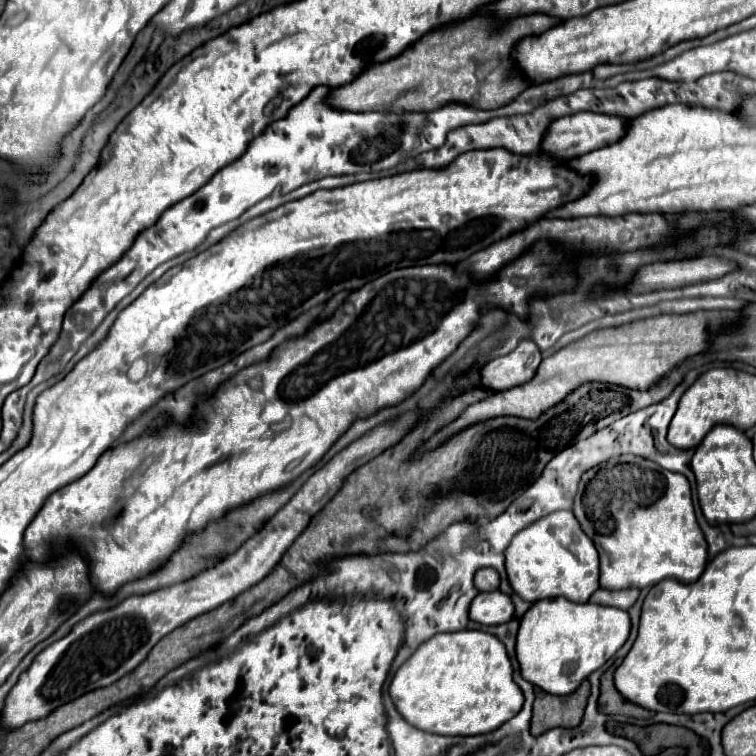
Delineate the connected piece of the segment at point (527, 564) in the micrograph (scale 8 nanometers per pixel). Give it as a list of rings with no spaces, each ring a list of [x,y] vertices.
[[[571,510],[551,512],[517,532],[505,550],[505,568],[511,588],[527,602],[557,596],[565,596],[571,602],[587,602],[599,588],[597,550]]]

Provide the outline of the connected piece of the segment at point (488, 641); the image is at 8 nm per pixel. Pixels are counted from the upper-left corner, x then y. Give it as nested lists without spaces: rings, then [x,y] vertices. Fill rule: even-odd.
[[[481,630],[443,632],[431,636],[395,672],[389,686],[401,716],[431,734],[475,736],[497,730],[523,706],[523,692],[513,682],[513,670],[503,642]]]

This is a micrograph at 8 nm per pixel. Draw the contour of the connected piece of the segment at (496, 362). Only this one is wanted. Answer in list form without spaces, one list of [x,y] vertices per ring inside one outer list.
[[[531,340],[519,342],[519,346],[501,358],[493,358],[483,366],[481,384],[489,390],[507,390],[517,384],[525,384],[535,376],[541,362],[541,350]]]

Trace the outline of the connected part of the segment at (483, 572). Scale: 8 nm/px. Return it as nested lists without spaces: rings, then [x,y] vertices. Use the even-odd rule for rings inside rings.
[[[479,568],[475,572],[475,588],[479,592],[497,590],[499,588],[499,574],[493,568]]]

